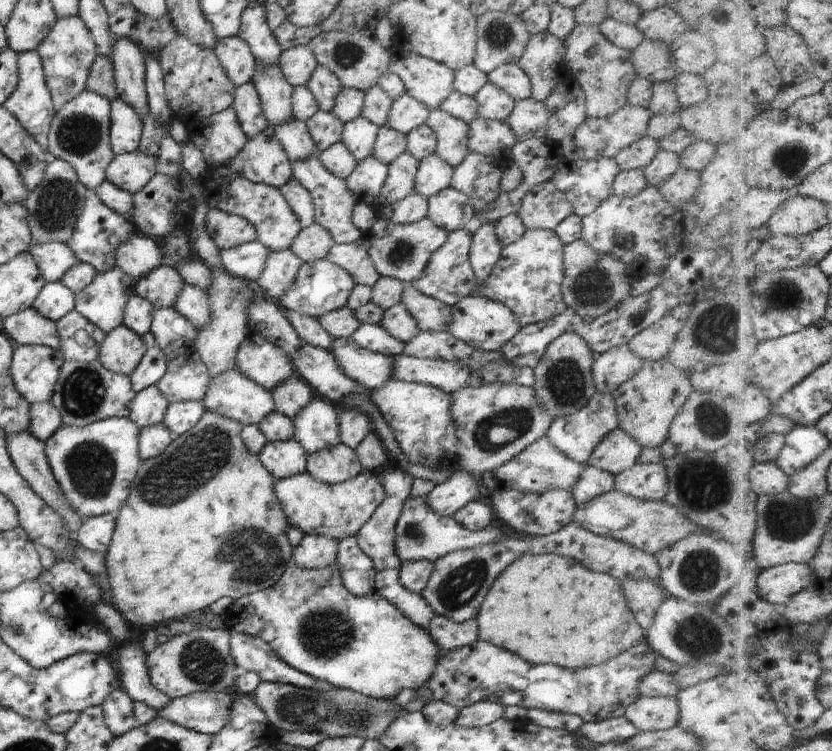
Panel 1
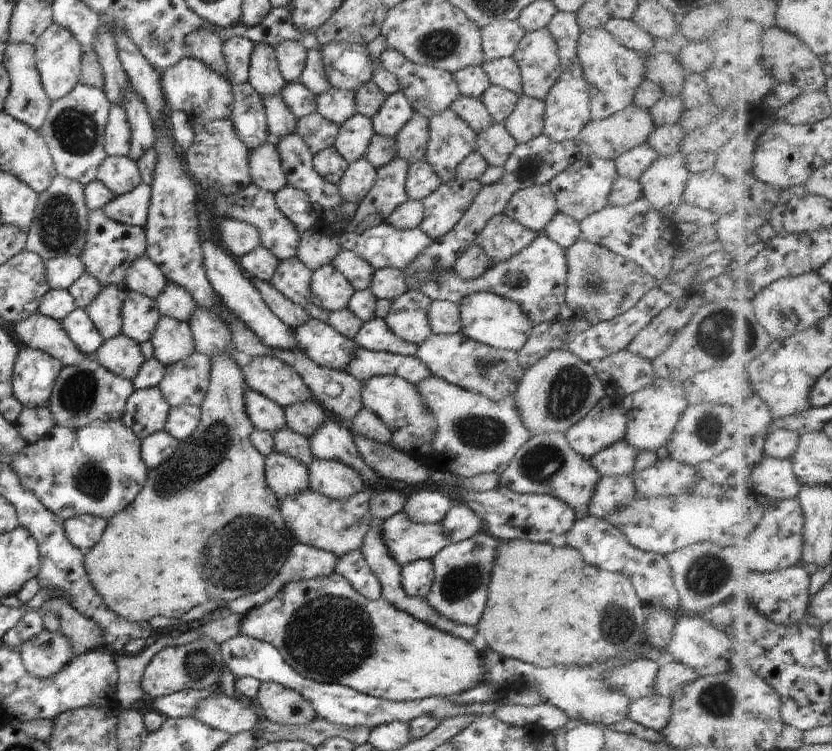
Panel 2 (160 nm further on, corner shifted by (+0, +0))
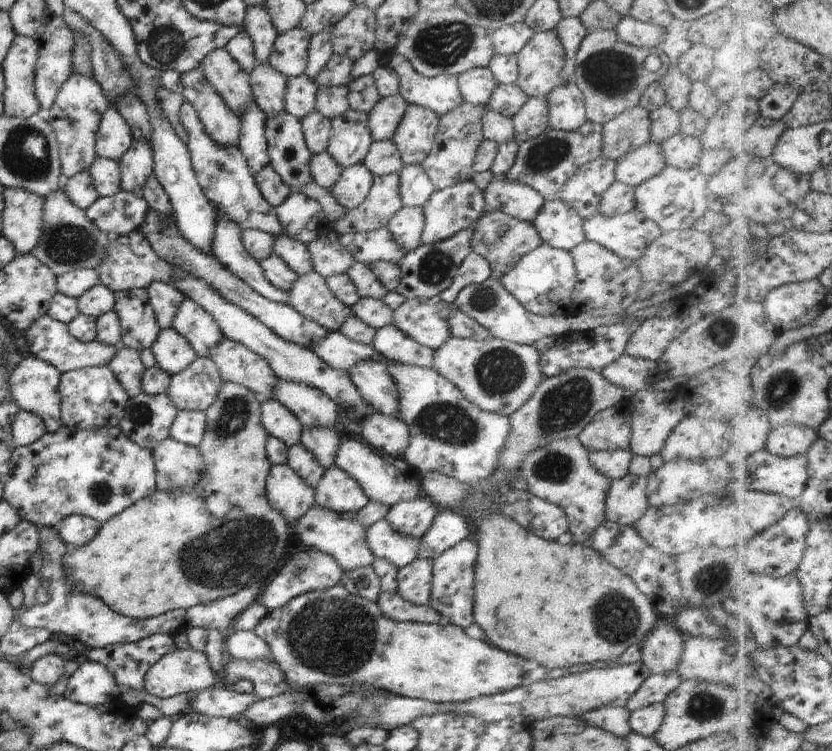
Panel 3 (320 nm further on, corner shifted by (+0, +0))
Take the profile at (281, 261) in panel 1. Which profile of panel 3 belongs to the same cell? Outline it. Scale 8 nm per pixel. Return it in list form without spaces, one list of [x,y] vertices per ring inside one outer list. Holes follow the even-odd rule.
[[[316,271],[298,277],[291,286],[288,304],[328,332],[338,331],[342,323],[354,315],[351,307],[336,300],[325,278]]]

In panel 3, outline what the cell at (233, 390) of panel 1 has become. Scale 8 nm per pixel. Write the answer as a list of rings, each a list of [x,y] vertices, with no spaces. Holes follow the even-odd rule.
[[[276,399],[261,403],[261,425],[270,436],[281,440],[287,447],[301,442],[301,422]]]

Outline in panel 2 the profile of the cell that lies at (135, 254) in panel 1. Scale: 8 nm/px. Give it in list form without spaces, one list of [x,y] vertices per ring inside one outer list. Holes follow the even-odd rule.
[[[146,254],[130,262],[130,268],[124,276],[125,286],[149,298],[158,298],[158,294],[166,288],[166,278],[160,268]]]

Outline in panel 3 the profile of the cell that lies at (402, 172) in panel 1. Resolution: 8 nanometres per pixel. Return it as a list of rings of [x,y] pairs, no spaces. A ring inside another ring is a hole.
[[[399,173],[375,176],[368,196],[356,208],[347,210],[343,217],[333,221],[338,235],[346,233],[365,233],[386,227],[392,218],[403,207],[399,193]]]

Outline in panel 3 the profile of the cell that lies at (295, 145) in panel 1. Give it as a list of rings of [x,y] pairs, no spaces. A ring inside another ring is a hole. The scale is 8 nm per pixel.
[[[256,62],[249,74],[254,102],[267,114],[275,117],[285,111],[287,76],[271,64]]]

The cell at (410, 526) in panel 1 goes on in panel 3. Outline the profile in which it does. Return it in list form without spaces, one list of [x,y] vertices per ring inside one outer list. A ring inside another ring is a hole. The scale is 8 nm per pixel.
[[[386,519],[366,527],[365,541],[375,557],[386,559],[397,569],[417,557],[419,539],[398,534]]]

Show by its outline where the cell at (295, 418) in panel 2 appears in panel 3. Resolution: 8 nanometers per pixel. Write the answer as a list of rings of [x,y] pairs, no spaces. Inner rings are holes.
[[[303,427],[300,443],[317,458],[325,470],[335,465],[335,454],[340,444],[340,438],[334,429]]]

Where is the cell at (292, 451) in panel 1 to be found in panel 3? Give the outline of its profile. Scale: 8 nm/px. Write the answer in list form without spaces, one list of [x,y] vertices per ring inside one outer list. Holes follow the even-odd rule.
[[[288,464],[271,465],[265,493],[269,503],[290,525],[315,505],[315,490]]]

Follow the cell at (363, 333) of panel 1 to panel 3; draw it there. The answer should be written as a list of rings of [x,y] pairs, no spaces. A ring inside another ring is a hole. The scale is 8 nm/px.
[[[396,325],[375,330],[372,346],[388,361],[434,369],[435,350],[422,346]]]

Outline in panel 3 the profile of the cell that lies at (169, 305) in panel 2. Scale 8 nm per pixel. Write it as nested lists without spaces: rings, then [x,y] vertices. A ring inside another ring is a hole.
[[[188,298],[180,303],[172,327],[188,340],[198,357],[208,357],[226,338],[211,314]]]

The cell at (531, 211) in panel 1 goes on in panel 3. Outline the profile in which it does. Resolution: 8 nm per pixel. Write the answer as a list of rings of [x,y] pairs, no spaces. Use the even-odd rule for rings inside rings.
[[[497,177],[486,187],[483,197],[487,209],[501,210],[510,216],[532,223],[545,198],[531,186]]]

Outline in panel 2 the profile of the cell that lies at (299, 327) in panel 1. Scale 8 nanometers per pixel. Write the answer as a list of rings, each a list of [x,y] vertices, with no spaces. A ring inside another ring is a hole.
[[[248,276],[248,278],[256,286],[256,290],[260,292],[262,300],[266,302],[266,306],[270,306],[270,310],[284,324],[288,324],[291,328],[298,328],[298,326],[302,328],[304,322],[310,322],[311,317],[302,306],[298,306],[298,304],[288,300],[286,296],[282,296],[278,290],[275,290],[268,284],[268,281],[258,280],[254,276]]]

